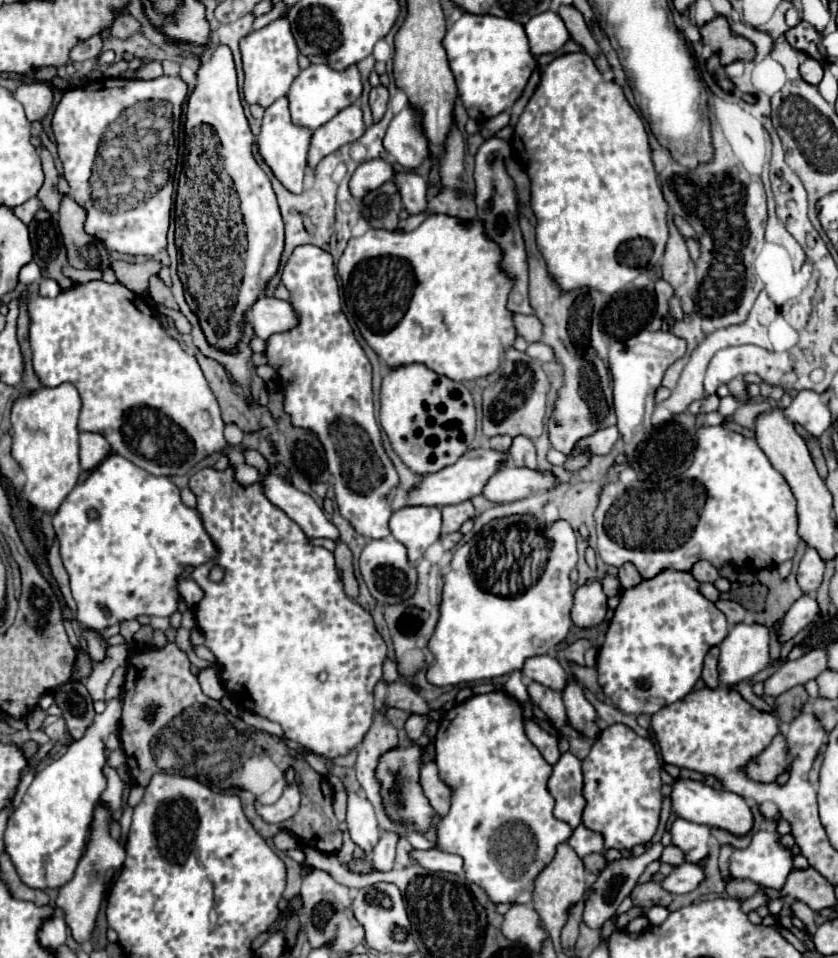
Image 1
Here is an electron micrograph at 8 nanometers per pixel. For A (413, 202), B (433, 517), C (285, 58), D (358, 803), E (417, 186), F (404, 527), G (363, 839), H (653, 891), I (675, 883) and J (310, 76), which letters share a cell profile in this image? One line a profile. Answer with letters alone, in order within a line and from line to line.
A E
B F
C
D G
H
I
J

